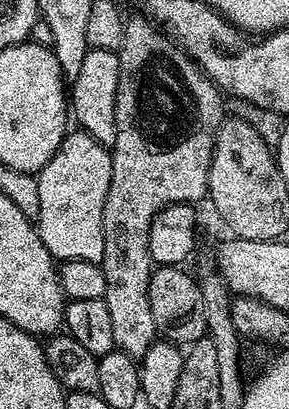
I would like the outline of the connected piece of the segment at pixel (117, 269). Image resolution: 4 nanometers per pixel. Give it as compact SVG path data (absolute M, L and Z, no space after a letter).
M146 17L140 19L128 18L125 23L125 37L121 41L118 49L119 57L119 80L117 81L117 109L115 110L115 124L117 125L117 141L114 147L110 148L111 153L111 180L109 181L109 193L105 197L105 217L103 218L103 228L105 229L105 253L103 254L102 269L105 273L105 293L102 299L105 305L109 305L109 317L113 320L113 341L116 348L125 352L127 355L141 357L157 341L157 332L153 325L153 313L149 309L149 281L153 264L149 253L149 225L153 225L153 217L161 213L174 203L198 204L199 198L207 195L209 185L209 165L213 161L213 149L215 148L215 138L219 135L219 126L222 125L225 112L223 112L224 92L216 87L215 82L195 64L179 44L164 35L152 20Z

